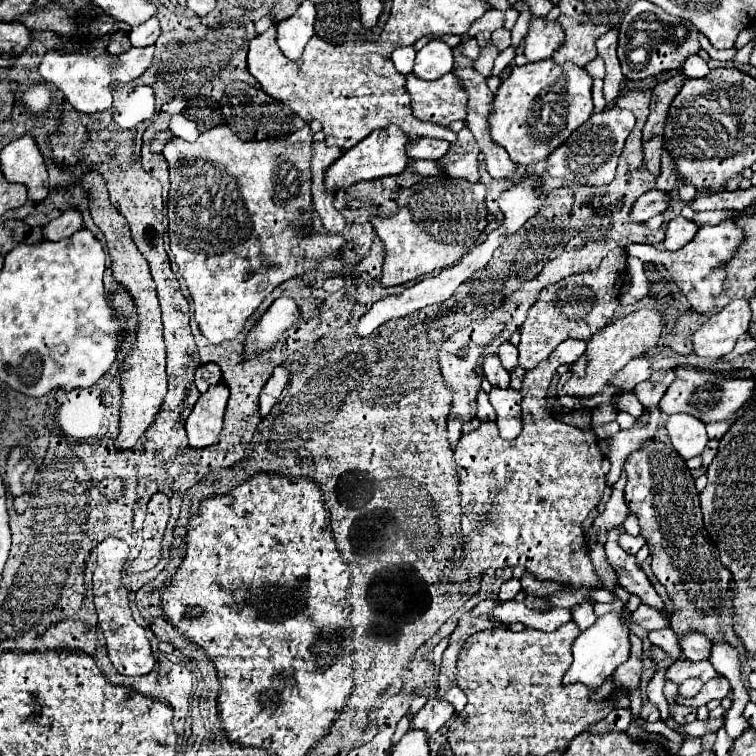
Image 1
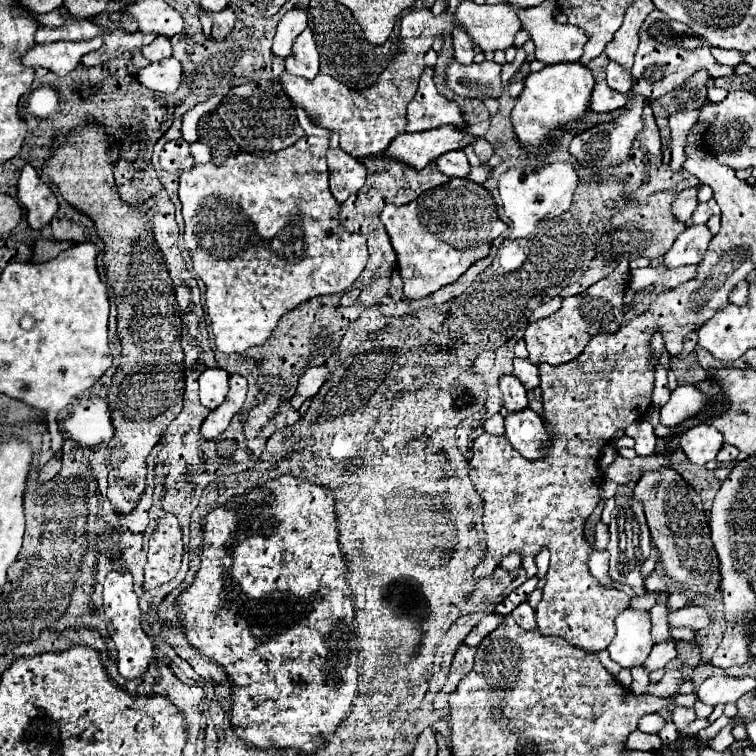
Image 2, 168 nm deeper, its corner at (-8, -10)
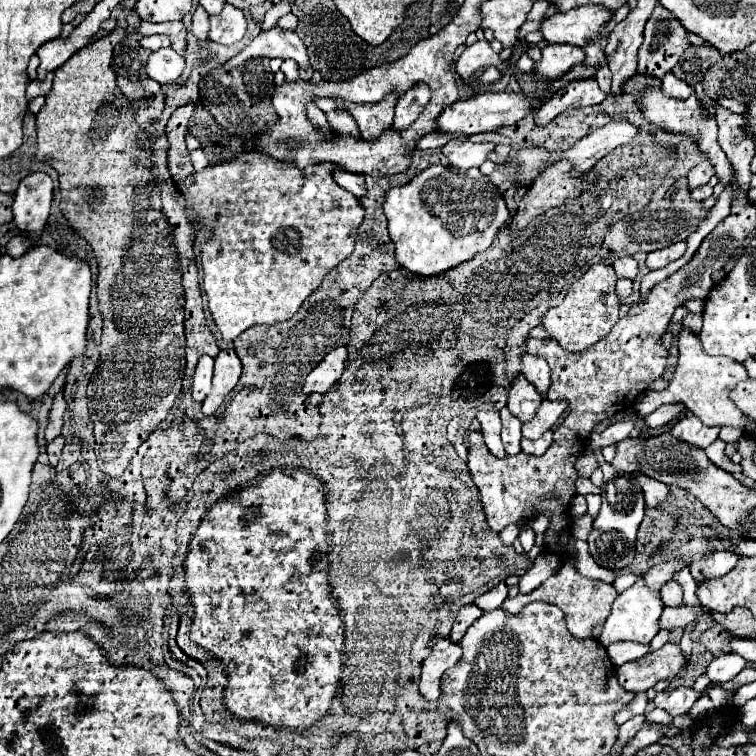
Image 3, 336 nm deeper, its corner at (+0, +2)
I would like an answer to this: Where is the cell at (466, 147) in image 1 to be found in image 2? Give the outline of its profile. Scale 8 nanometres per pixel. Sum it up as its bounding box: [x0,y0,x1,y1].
[473,138,493,162]

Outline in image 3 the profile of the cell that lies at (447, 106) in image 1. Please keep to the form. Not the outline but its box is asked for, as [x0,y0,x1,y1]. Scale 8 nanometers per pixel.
[393,82,431,132]

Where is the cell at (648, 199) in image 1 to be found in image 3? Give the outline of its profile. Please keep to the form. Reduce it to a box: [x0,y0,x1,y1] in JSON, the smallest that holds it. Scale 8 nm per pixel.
[687,162,713,192]

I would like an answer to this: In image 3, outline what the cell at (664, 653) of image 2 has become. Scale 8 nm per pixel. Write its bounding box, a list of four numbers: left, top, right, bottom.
[659,606,697,630]

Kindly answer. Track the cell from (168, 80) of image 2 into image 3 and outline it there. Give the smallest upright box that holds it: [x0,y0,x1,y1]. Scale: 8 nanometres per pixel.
[147,48,185,84]

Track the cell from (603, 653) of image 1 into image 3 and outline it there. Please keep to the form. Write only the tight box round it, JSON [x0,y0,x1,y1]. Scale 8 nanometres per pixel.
[599,580,663,646]

